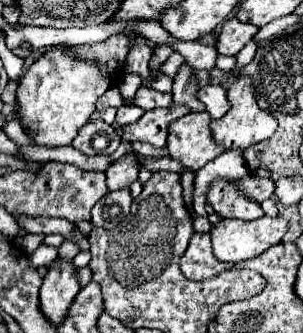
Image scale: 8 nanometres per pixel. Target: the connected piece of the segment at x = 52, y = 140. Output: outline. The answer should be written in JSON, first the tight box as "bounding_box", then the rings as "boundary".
{"bounding_box":[17,44,115,146],"boundary":[[[59,44],[47,50],[21,76],[17,88],[17,116],[39,146],[69,146],[79,128],[87,124],[97,98],[103,96],[113,84],[115,78],[103,76],[95,62],[79,60],[71,52],[69,44]]]}

